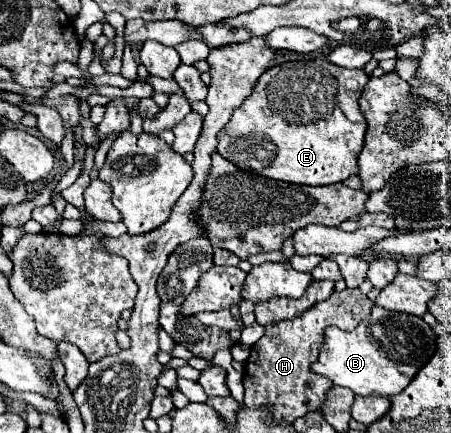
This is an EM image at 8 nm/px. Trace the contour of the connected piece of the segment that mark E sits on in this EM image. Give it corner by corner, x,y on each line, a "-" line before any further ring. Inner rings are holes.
308,59
303,61
289,61
289,63
281,63
281,65
275,65
271,69
267,69
253,93
235,109
235,113
231,115
229,123
219,131
217,139
219,139
219,155
223,155
227,161
231,161
233,165
237,165
239,169
243,171
253,171
257,175
263,175
263,177
269,177
269,179
279,179
279,181
287,181
287,183
299,183
299,185
333,185
333,183
341,183
345,181
347,177
359,173
359,165
357,165
357,155
359,151
363,149
363,135
365,135
365,129
367,129
367,123
365,123
365,117
363,113
359,111
359,97
361,97
361,91
365,87
365,81
369,79
369,75
363,71
363,69
343,69
343,67
337,67
337,65
331,65
327,59

